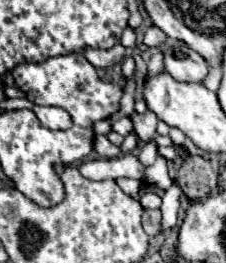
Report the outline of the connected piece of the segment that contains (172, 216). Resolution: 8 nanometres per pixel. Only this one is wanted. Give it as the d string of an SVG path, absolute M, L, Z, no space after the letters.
M173 184L165 194L163 194L163 220L167 224L175 224L177 222L177 210L179 210L179 196L181 196L181 188L177 184Z

